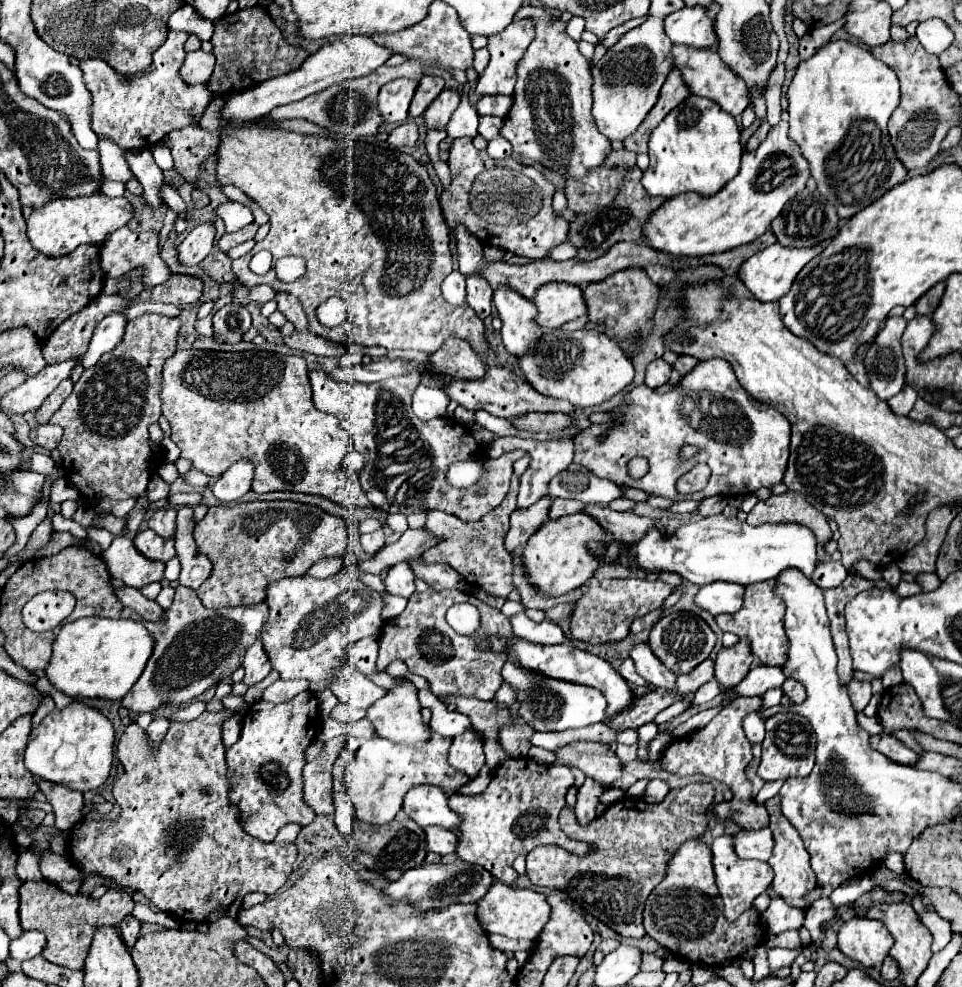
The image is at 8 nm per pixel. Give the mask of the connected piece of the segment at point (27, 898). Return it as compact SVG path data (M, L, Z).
M24 882L20 886L20 922L24 930L40 930L48 938L48 950L42 950L42 956L48 962L82 970L92 944L94 932L102 926L116 926L124 920L124 914L132 914L130 894L110 888L100 900L88 896L64 894L54 888L50 882Z

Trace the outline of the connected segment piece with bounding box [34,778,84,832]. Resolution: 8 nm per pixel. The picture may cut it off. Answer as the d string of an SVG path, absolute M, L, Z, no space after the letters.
M34 778L36 784L40 786L40 790L44 792L44 796L48 798L48 802L54 808L54 816L56 816L56 828L66 832L70 830L74 824L78 824L82 820L82 794L76 790L68 790L60 784L52 784L48 780L40 780Z

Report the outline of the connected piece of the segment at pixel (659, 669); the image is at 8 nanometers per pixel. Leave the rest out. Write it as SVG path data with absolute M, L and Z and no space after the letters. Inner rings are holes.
M638 644L632 648L630 658L636 664L636 670L642 678L646 678L652 686L664 688L668 692L676 692L676 676L672 670L668 670L664 664L660 664L658 658L654 658L648 644Z

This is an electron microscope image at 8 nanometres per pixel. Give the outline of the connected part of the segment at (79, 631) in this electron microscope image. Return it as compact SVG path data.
M80 618L66 622L54 640L52 656L46 666L48 682L66 696L90 700L122 700L140 678L154 640L142 622L110 620L110 618Z

